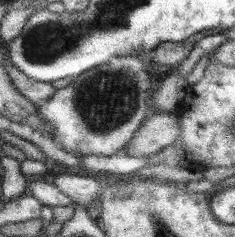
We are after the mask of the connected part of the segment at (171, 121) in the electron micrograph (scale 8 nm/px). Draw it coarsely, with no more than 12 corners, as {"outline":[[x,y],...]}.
{"outline":[[176,112],[144,120],[122,151],[149,157],[172,144]]}

